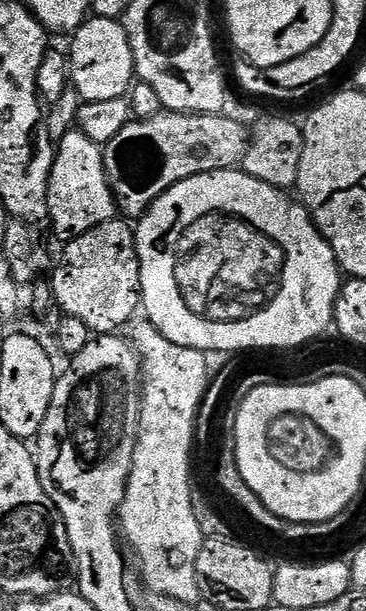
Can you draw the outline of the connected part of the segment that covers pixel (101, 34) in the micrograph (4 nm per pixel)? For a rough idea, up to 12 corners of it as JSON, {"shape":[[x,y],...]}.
{"shape":[[92,16],[71,40],[81,101],[129,95],[136,63],[120,20]]}

